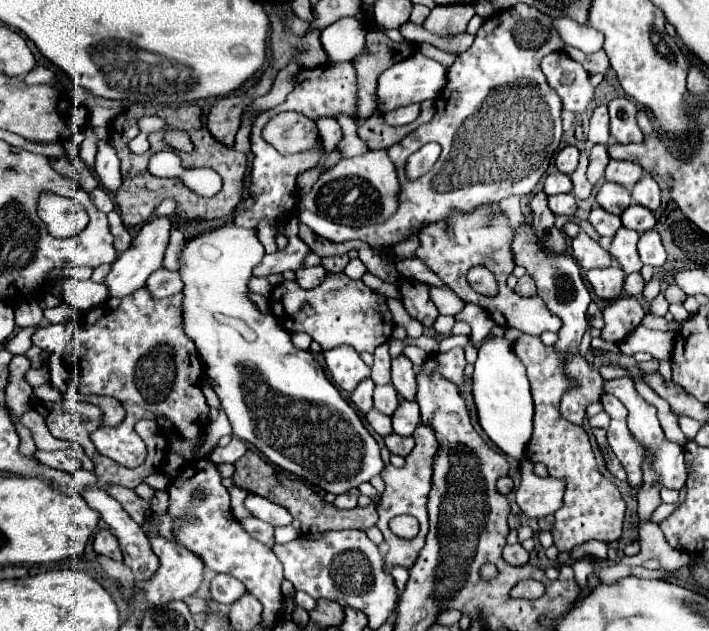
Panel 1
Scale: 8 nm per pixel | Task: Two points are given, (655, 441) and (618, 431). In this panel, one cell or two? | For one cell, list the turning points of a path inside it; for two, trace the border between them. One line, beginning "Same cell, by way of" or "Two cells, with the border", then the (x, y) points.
Two cells, with the border (603, 393), (614, 395), (615, 398), (620, 399), (626, 406), (628, 410), (628, 429), (633, 434), (634, 439), (642, 444), (646, 455)

